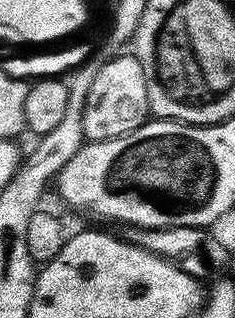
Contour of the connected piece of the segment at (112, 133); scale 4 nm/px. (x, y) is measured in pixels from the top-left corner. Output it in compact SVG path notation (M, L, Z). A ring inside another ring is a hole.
M134 55L115 57L102 62L96 71L96 79L89 90L84 107L84 135L87 141L104 141L125 135L148 120L147 84L145 71Z

